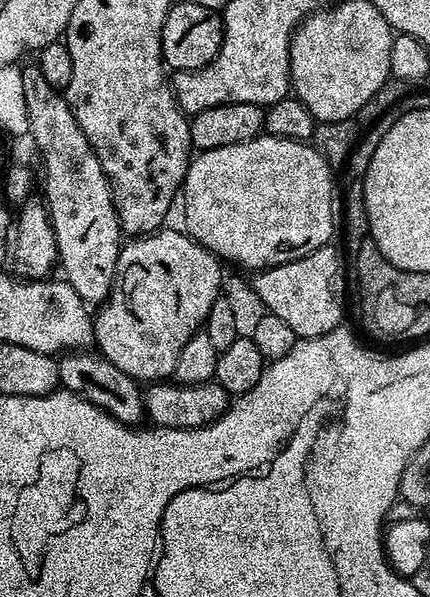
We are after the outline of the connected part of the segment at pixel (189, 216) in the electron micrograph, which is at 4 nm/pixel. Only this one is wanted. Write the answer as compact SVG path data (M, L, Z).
M260 134L254 140L221 146L217 150L199 152L187 166L187 173L181 189L183 220L187 223L185 231L201 247L214 252L220 261L232 260L233 263L240 264L243 268L251 268L250 270L272 268L273 266L281 266L285 262L293 262L297 258L305 258L309 254L313 254L313 250L328 247L332 243L331 235L335 232L335 224L337 228L337 192L335 196L335 180L331 177L331 172L333 172L332 165L328 164L327 159L310 143L301 140L286 140L266 134Z

